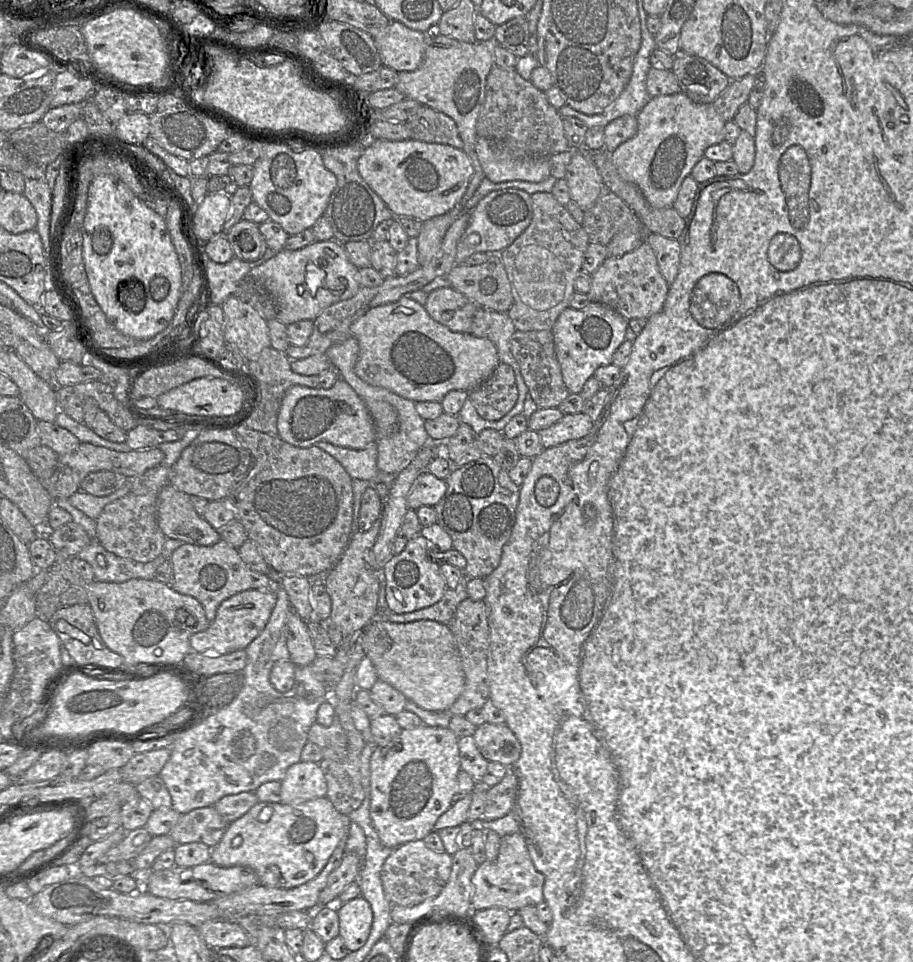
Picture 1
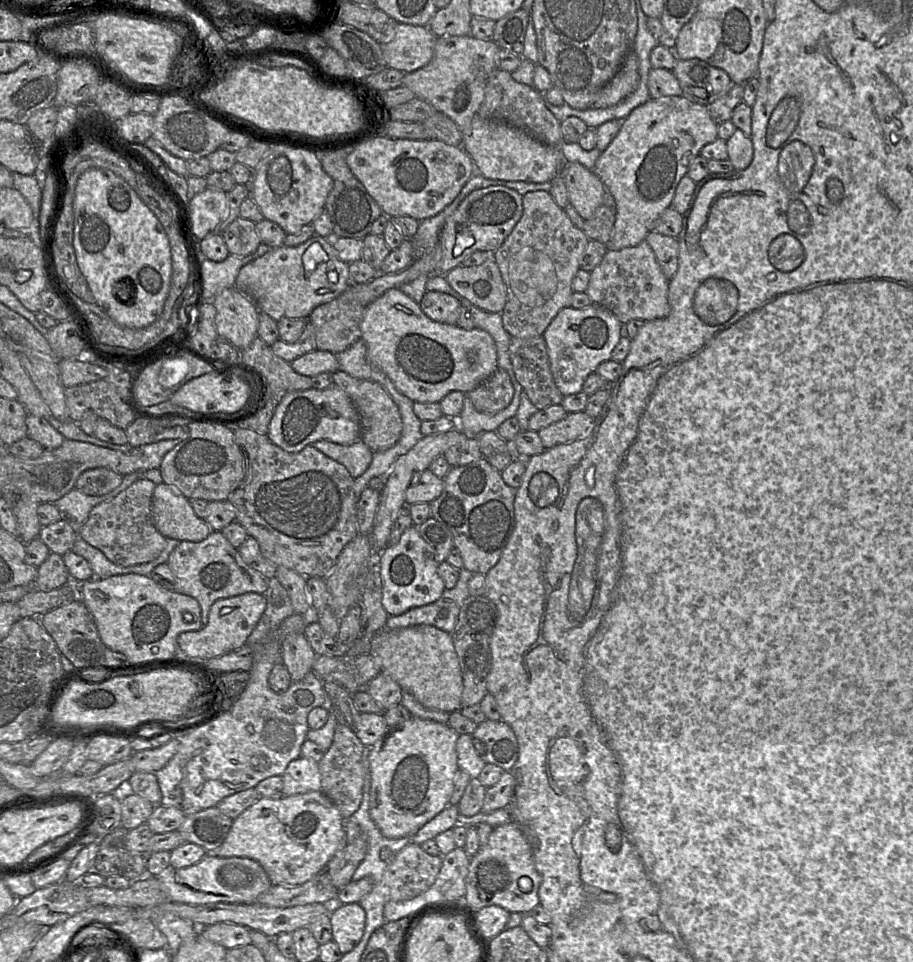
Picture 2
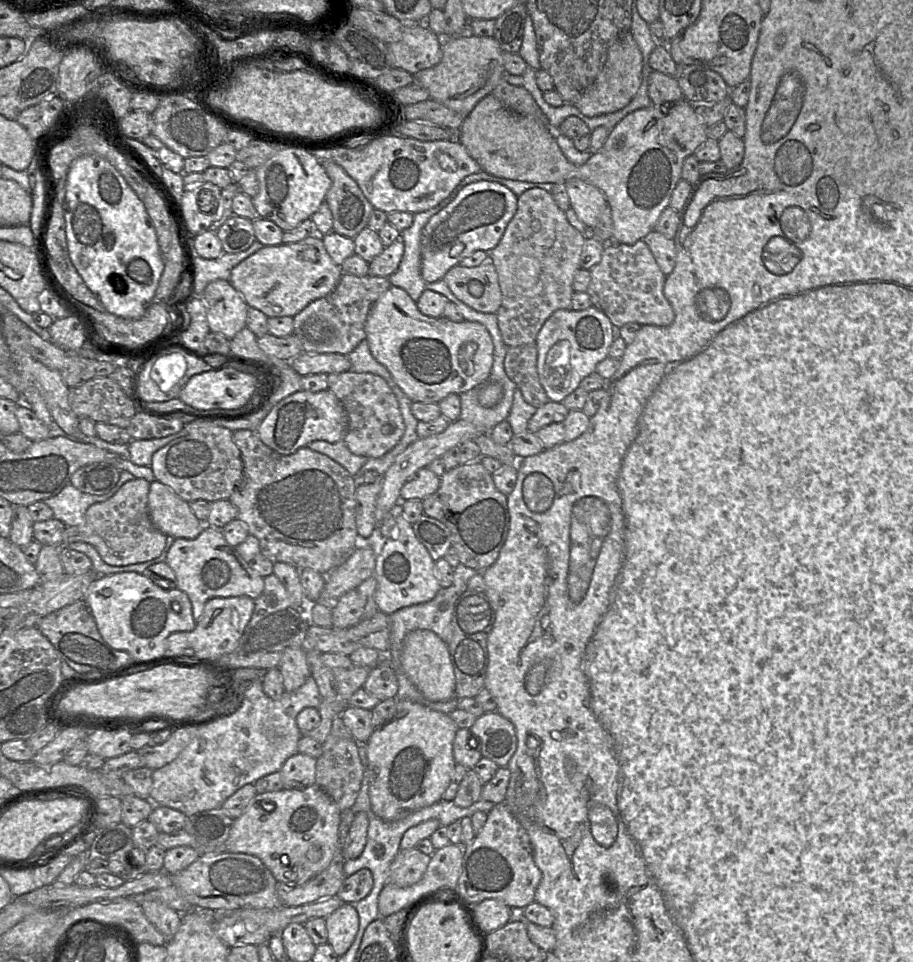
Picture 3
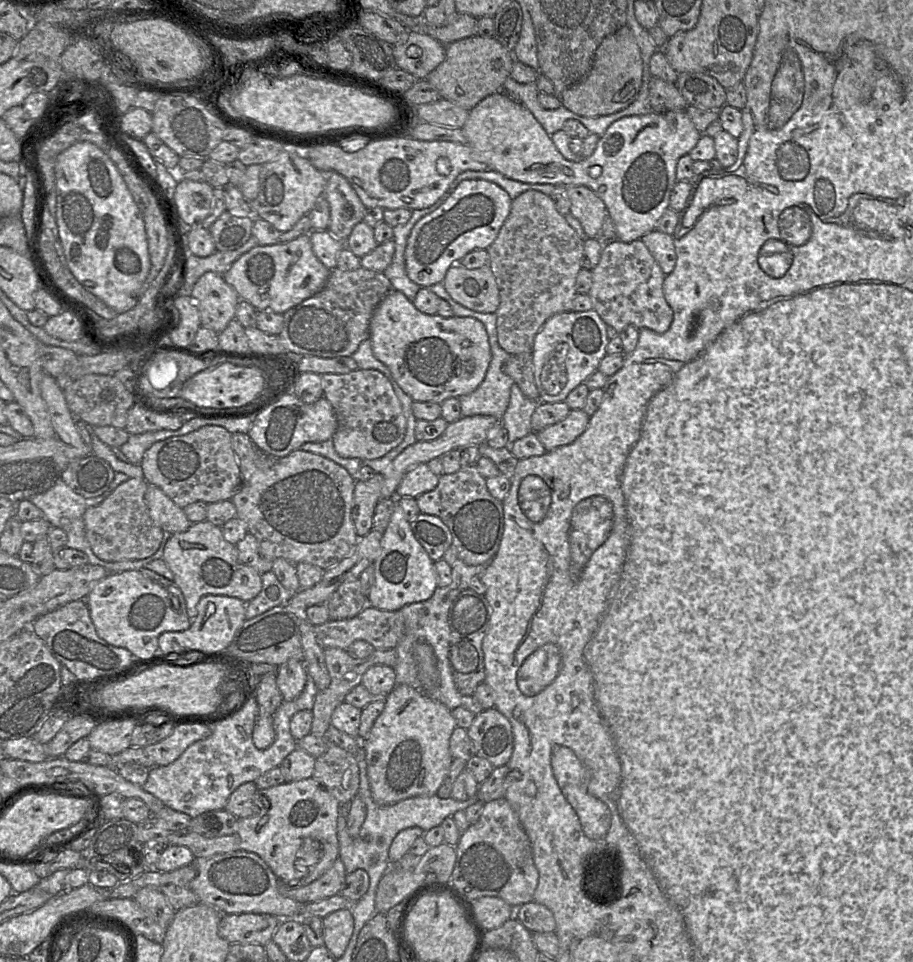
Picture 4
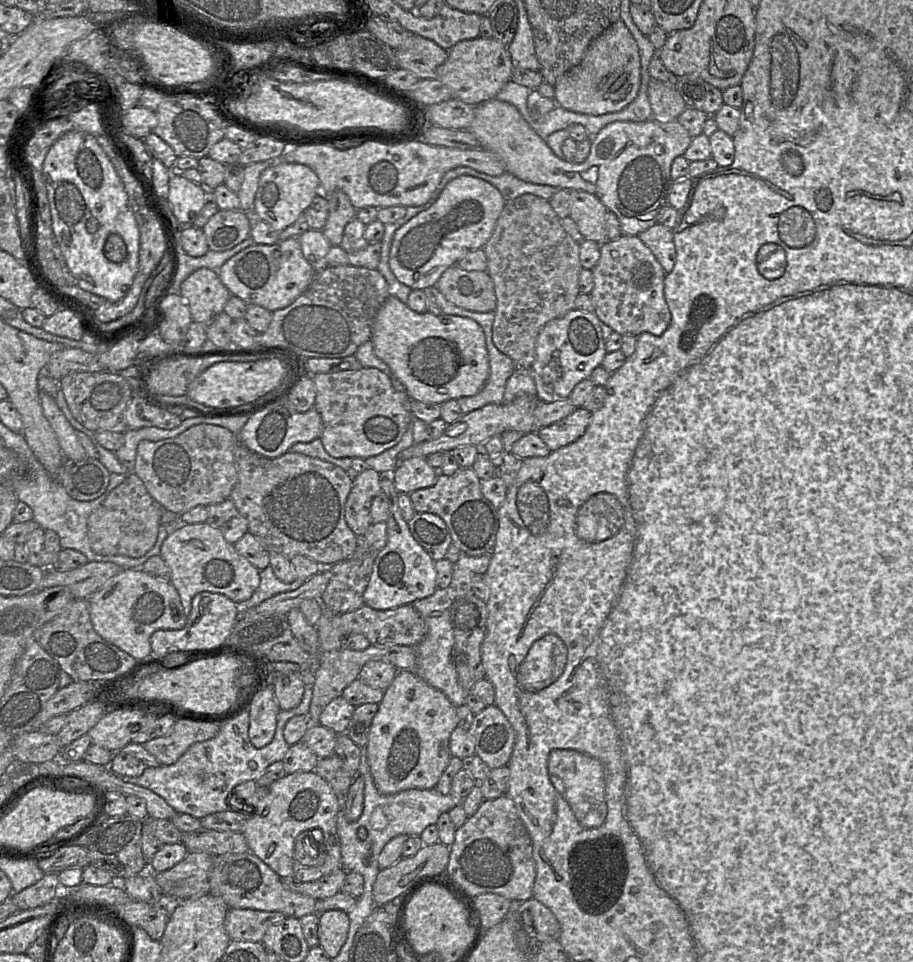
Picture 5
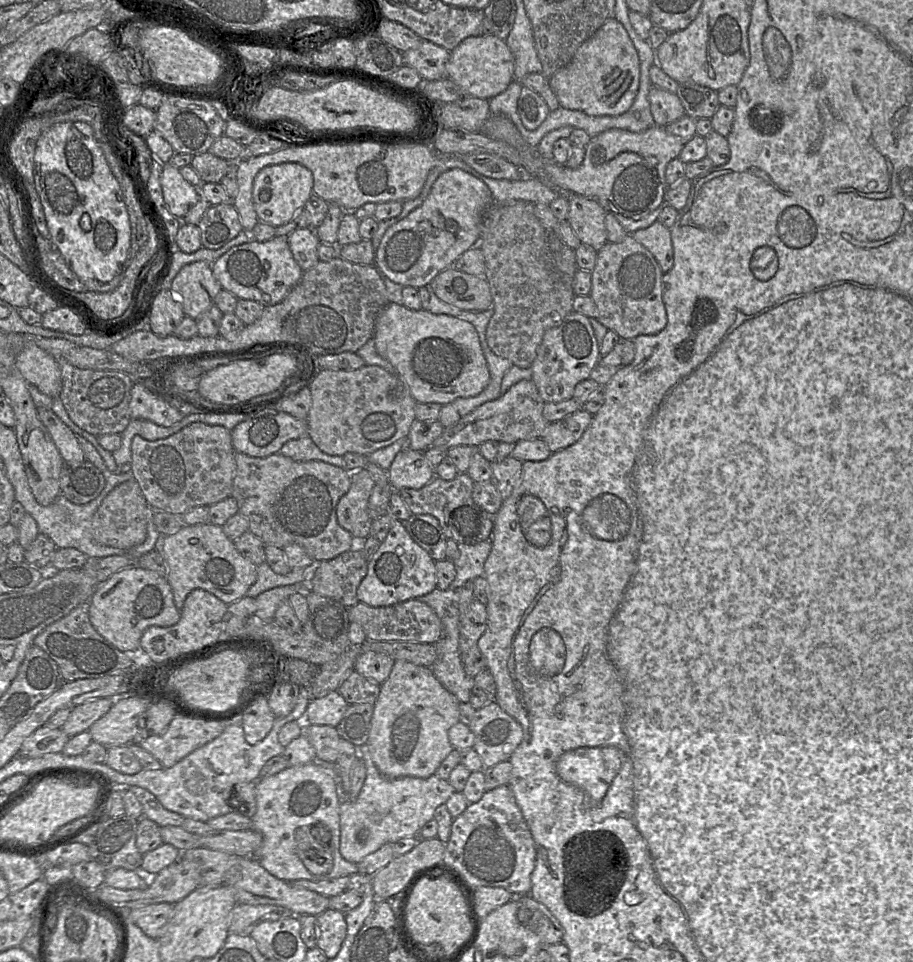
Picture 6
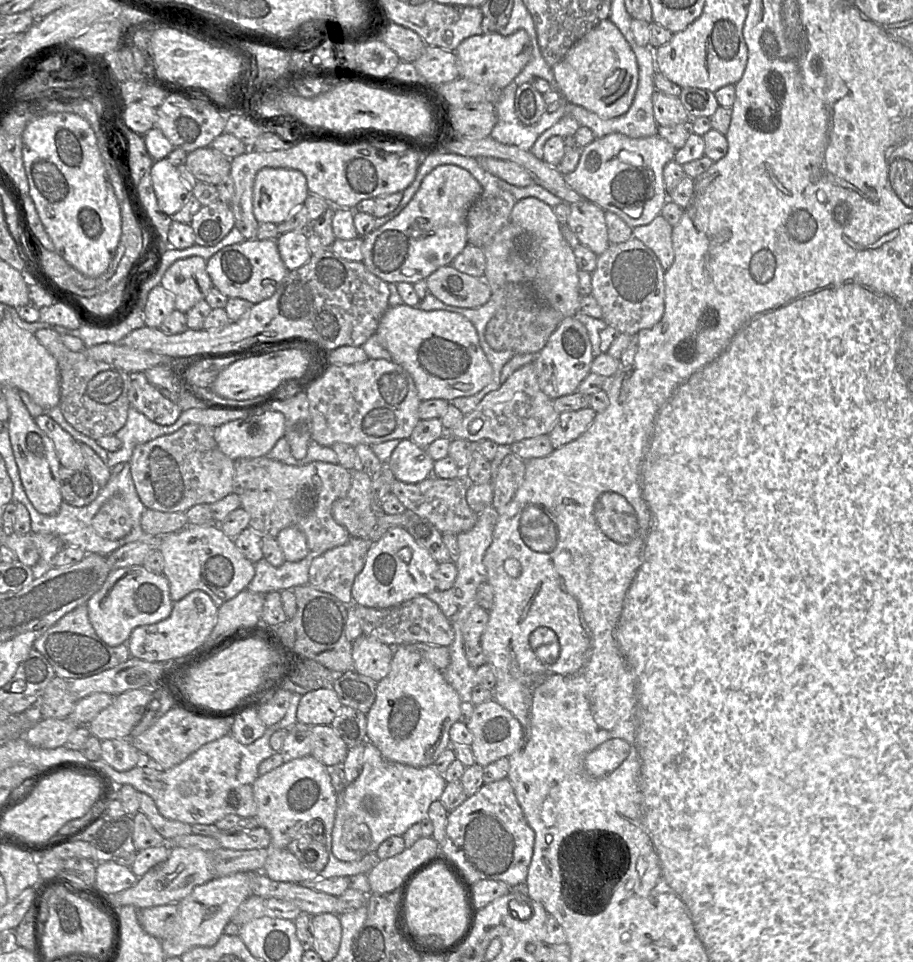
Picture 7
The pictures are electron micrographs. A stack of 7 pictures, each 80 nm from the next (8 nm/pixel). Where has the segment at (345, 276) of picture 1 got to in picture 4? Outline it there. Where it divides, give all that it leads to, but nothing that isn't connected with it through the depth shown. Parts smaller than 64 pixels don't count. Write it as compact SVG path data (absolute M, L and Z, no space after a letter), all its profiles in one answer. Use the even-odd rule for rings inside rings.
M309 235L286 243L256 246L243 254L224 273L224 280L258 311L283 314L318 293L325 285L330 270L315 256Z

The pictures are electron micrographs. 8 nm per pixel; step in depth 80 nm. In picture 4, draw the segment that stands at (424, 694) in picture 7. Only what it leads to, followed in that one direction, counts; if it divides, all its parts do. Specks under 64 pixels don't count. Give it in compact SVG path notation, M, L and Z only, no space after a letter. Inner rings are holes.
M397 684L386 696L384 709L375 720L368 738L361 741L366 753L367 776L373 800L378 805L387 806L411 797L436 795L451 767L453 757L449 743L456 727L451 710L444 704L424 696L409 685Z

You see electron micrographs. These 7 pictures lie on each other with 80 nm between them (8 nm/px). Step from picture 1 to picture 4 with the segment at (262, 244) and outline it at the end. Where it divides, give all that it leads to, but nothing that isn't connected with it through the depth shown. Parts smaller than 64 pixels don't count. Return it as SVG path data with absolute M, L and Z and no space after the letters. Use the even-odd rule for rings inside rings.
M222 213L209 228L216 251L233 251L243 246L252 236L253 221L254 216Z

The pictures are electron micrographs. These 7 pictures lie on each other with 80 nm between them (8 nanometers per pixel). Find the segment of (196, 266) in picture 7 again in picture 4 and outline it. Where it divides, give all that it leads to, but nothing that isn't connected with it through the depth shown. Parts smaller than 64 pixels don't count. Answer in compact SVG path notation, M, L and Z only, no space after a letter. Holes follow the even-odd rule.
M215 272L203 274L194 284L190 297L198 308L201 326L221 333L235 319L241 300L236 290Z

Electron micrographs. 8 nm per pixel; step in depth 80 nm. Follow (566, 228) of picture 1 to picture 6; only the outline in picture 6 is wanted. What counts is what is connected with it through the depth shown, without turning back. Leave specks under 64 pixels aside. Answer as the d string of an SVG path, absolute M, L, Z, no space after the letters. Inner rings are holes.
M530 201L503 205L503 214L498 223L484 232L479 241L485 260L484 277L490 287L494 309L486 328L486 341L496 355L521 368L531 367L544 333L558 326L573 311L573 279L578 270L575 250L569 249L558 233L547 230L540 223L534 213L534 205Z

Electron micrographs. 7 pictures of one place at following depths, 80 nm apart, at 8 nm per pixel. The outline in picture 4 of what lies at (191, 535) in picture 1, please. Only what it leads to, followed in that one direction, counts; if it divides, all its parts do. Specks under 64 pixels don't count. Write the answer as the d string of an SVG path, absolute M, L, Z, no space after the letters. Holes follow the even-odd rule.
M148 485L145 501L151 519L163 531L184 532L193 524L187 518L184 509L175 504L155 485Z

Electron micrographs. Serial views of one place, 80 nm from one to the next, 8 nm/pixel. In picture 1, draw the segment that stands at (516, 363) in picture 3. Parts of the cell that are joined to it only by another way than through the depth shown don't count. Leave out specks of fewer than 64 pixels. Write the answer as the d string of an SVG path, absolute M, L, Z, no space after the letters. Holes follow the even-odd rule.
M551 330L515 331L510 351L517 361L524 382L538 408L557 408L570 394L562 377Z

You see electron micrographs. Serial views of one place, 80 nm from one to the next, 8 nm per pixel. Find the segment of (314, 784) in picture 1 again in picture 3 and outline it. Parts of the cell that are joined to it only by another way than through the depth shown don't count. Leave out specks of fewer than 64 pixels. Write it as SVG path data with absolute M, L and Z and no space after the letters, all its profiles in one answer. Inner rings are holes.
M300 752L289 757L280 772L284 787L302 789L315 784L317 759Z

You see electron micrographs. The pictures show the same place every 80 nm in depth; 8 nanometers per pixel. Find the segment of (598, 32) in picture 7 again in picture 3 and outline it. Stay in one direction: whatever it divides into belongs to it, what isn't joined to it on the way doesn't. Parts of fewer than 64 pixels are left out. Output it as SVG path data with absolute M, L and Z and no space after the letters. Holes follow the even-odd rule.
M628 32L608 49L606 61L593 84L588 87L574 106L585 116L595 117L616 112L627 106L642 82L643 59L632 33Z

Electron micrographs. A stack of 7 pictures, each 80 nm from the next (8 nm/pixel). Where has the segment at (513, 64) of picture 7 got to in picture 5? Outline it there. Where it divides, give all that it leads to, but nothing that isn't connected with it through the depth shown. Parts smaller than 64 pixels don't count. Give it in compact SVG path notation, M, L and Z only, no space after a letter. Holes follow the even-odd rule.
M495 38L462 40L447 52L447 59L437 68L437 79L450 90L453 99L479 105L495 98L512 77L513 64L507 47Z

